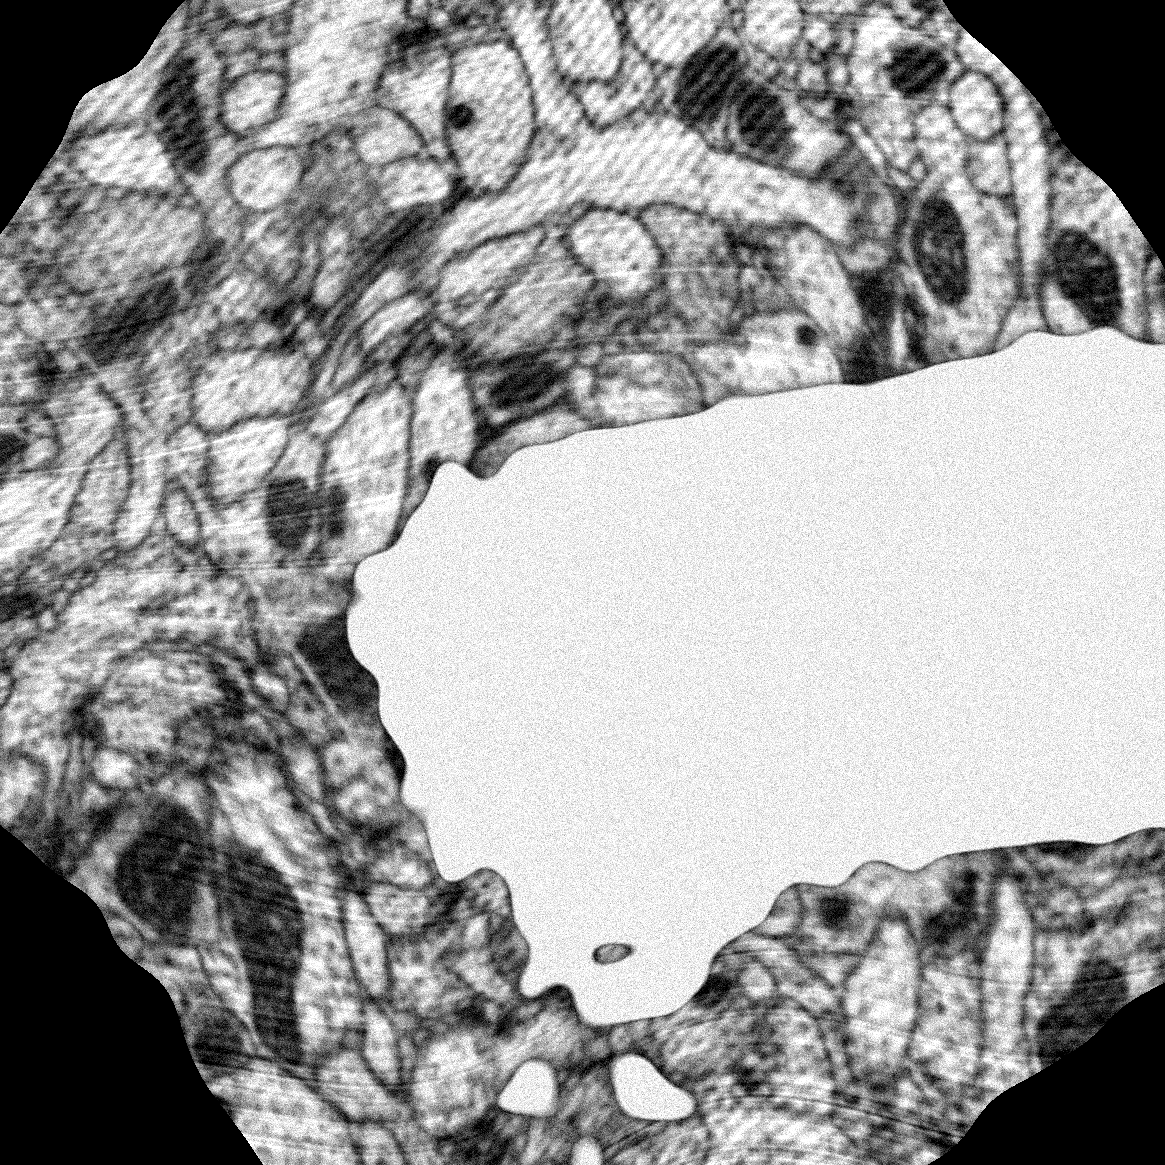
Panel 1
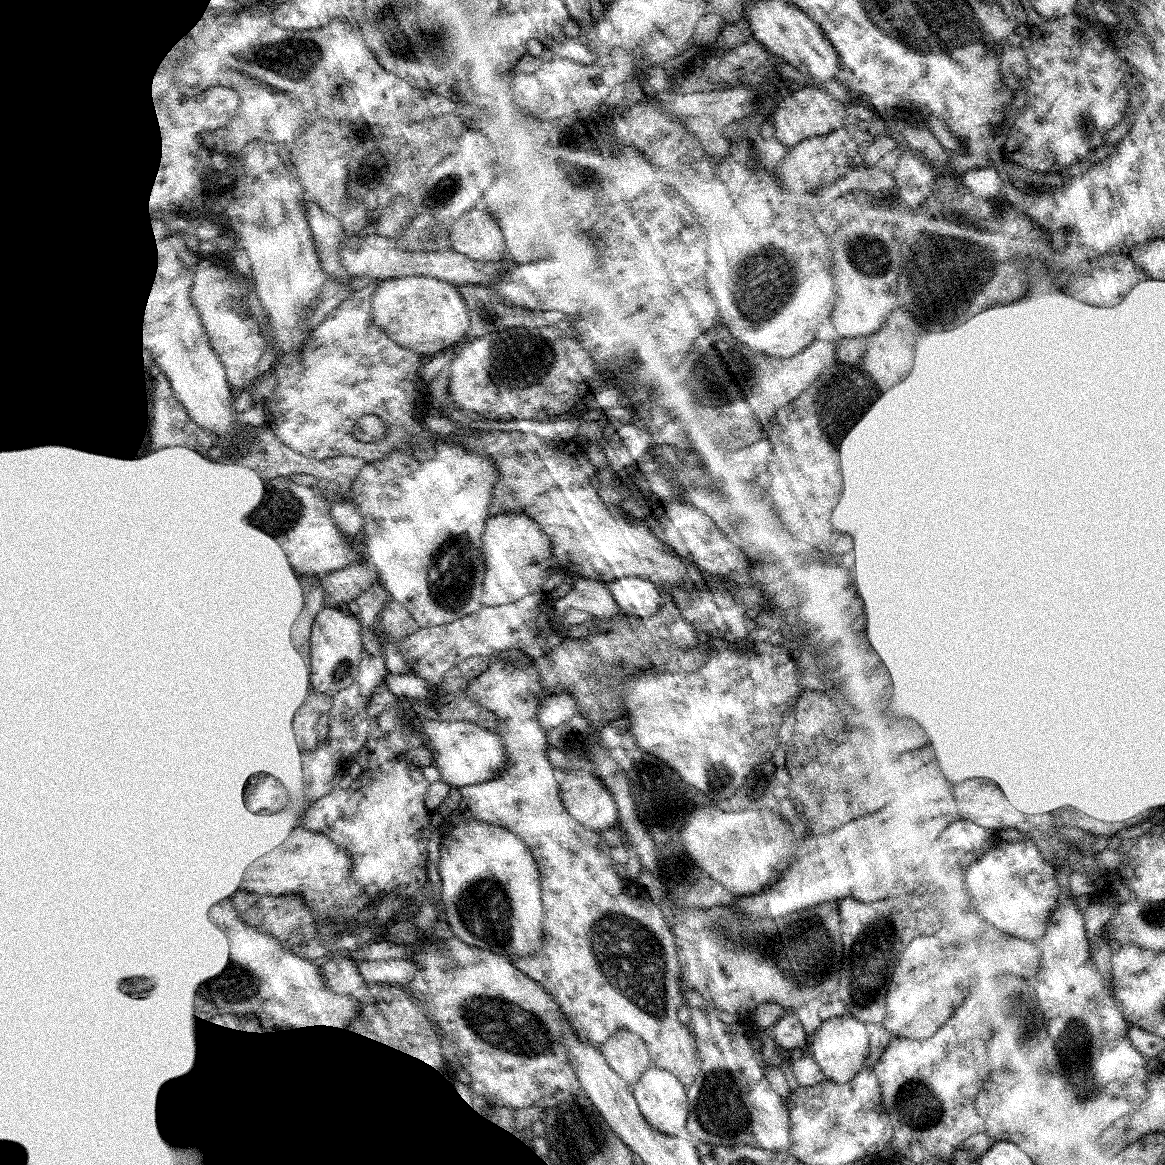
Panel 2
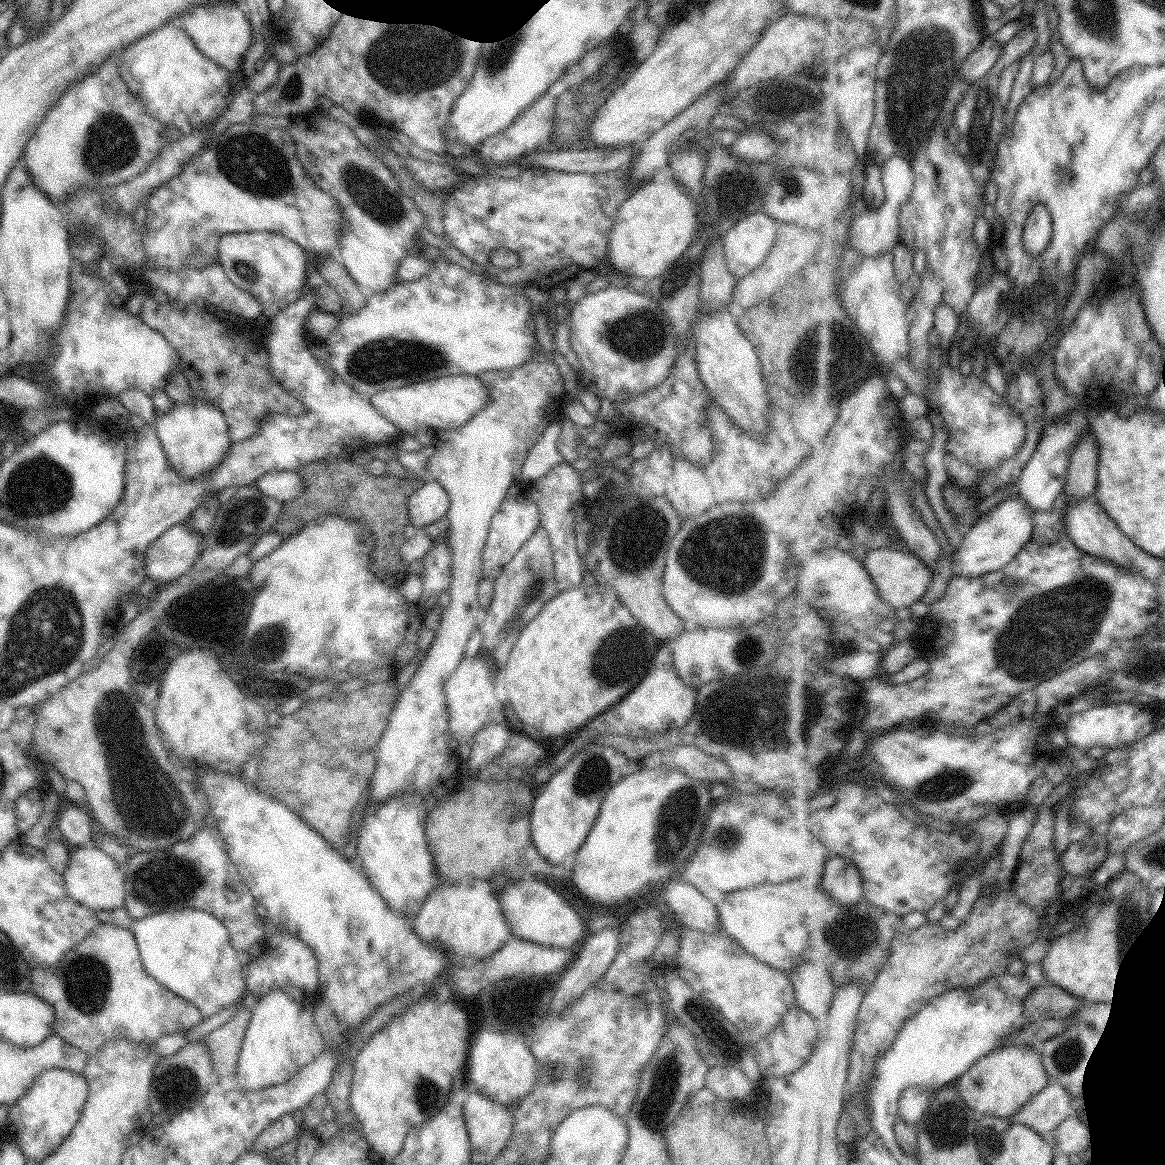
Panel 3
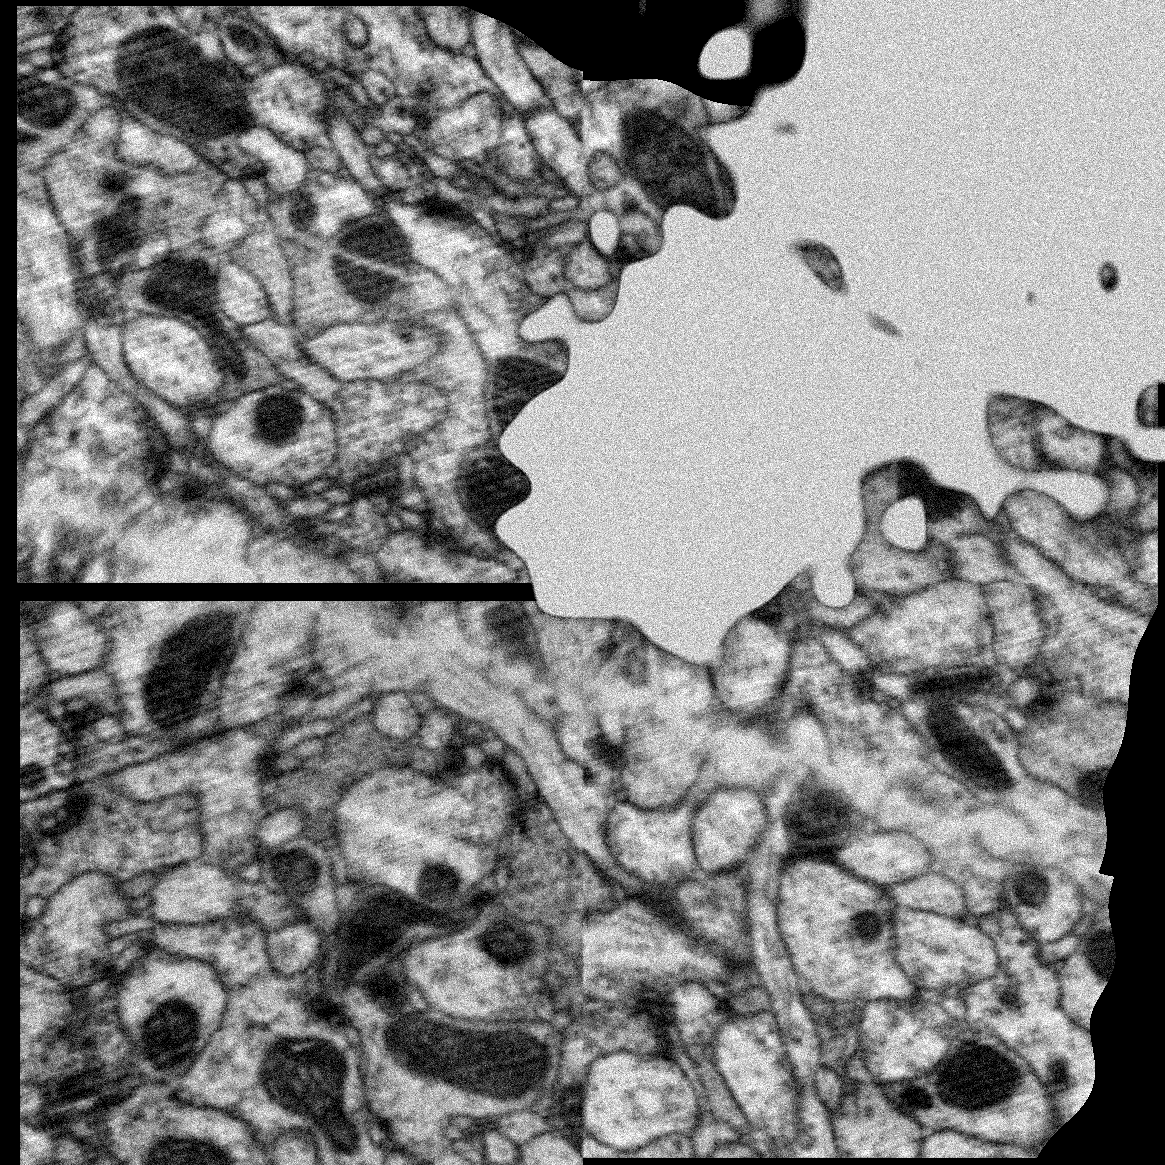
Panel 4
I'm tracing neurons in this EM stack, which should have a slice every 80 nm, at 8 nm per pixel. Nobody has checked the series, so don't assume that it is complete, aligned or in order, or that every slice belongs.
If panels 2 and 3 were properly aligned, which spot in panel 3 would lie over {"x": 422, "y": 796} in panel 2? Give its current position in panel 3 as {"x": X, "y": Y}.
{"x": 127, "y": 388}

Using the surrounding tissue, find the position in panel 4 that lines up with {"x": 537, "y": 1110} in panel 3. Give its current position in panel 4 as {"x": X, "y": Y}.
{"x": 944, "y": 850}

